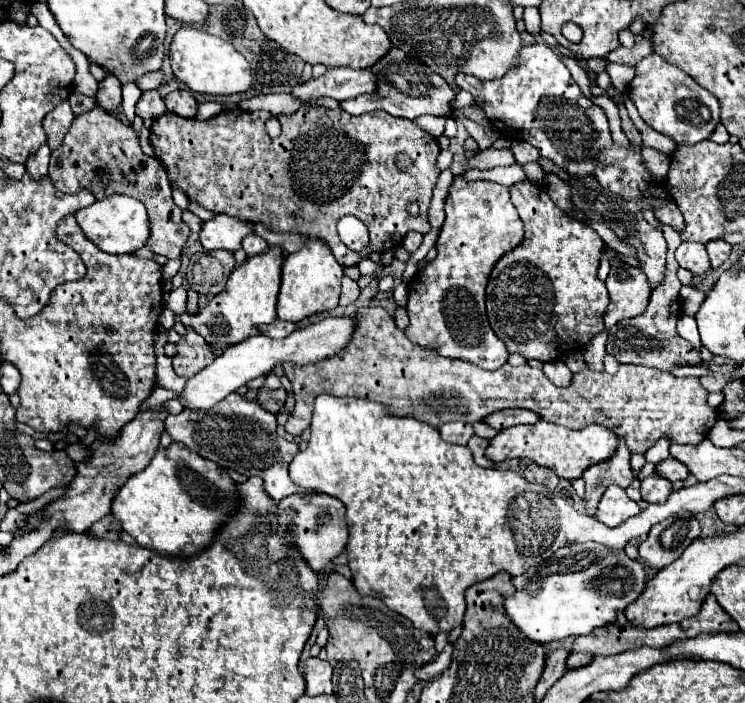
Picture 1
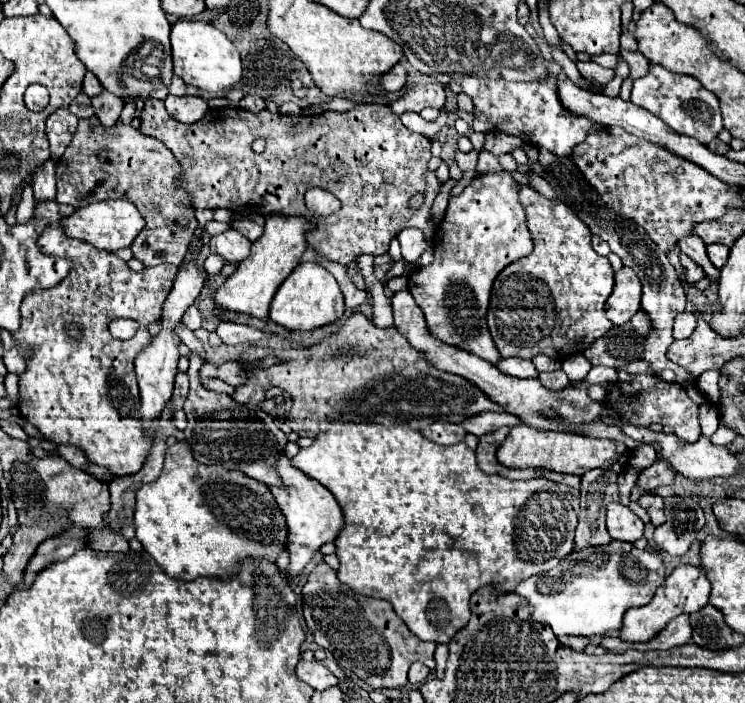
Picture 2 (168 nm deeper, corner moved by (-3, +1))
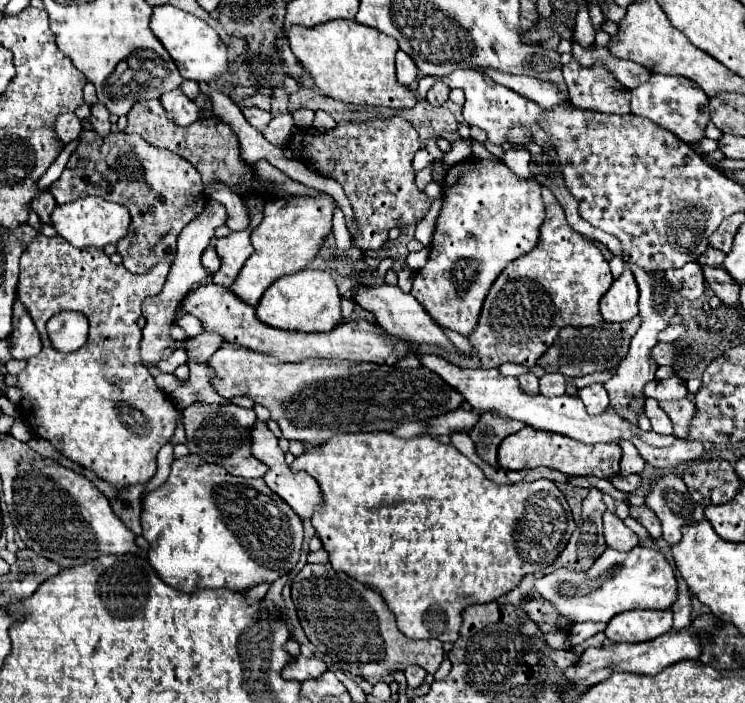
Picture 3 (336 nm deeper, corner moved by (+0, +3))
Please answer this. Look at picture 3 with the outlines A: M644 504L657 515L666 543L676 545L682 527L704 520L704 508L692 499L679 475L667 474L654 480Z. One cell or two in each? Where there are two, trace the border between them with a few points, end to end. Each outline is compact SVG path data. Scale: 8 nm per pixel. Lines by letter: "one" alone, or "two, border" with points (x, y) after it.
A: one

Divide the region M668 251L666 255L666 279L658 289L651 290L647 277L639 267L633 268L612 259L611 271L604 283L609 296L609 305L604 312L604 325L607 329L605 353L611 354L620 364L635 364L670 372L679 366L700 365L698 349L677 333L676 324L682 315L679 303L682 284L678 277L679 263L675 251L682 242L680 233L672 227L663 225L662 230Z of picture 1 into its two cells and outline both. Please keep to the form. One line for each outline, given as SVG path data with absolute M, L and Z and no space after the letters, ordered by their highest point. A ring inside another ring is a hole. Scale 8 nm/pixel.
M663 225L662 233L668 246L666 255L666 279L662 285L659 285L658 289L652 290L648 306L644 312L633 318L626 318L607 330L605 353L611 354L611 356L613 356L613 358L615 358L615 360L617 360L620 364L648 366L664 372L670 372L672 369L676 369L684 364L688 364L689 366L698 366L702 361L699 356L698 349L693 347L684 338L681 338L676 329L677 321L682 315L681 304L679 303L682 284L678 277L678 268L680 266L679 263L677 263L675 251L677 251L678 246L680 246L682 238L680 233L666 225Z
M615 257L604 283L610 301L604 312L607 330L626 318L638 316L647 308L652 290L639 267L628 266Z

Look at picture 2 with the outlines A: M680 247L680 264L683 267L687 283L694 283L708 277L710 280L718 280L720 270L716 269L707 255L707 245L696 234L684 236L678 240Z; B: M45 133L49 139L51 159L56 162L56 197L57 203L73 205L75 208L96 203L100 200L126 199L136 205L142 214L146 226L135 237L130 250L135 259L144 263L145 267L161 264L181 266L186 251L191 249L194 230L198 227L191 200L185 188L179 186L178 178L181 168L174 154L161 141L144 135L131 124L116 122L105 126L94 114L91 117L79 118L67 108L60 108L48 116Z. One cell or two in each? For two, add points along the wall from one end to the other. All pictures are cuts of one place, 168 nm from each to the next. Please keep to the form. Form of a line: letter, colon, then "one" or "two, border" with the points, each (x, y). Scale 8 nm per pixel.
A: two, border (681, 252), (684, 252), (694, 260), (707, 276)
B: two, border (79, 118), (72, 138), (57, 159), (57, 162)

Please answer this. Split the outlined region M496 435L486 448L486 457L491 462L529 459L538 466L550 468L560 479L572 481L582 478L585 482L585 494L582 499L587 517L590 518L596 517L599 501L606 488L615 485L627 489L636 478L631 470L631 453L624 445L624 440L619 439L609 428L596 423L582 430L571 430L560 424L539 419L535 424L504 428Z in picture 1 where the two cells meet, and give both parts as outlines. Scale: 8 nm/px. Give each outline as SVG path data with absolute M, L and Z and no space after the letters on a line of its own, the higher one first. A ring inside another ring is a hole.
M542 419L535 424L511 426L504 428L492 438L486 448L486 457L491 462L504 462L510 459L529 459L538 466L550 468L560 479L569 481L582 478L587 468L605 462L615 455L619 438L615 432L599 424L590 424L582 430L571 430L560 424L544 422Z
M619 439L615 455L605 462L594 464L583 472L582 480L585 482L585 494L583 504L587 511L587 517L593 518L597 515L597 507L606 488L619 486L627 489L636 478L630 465L631 453L624 440Z

